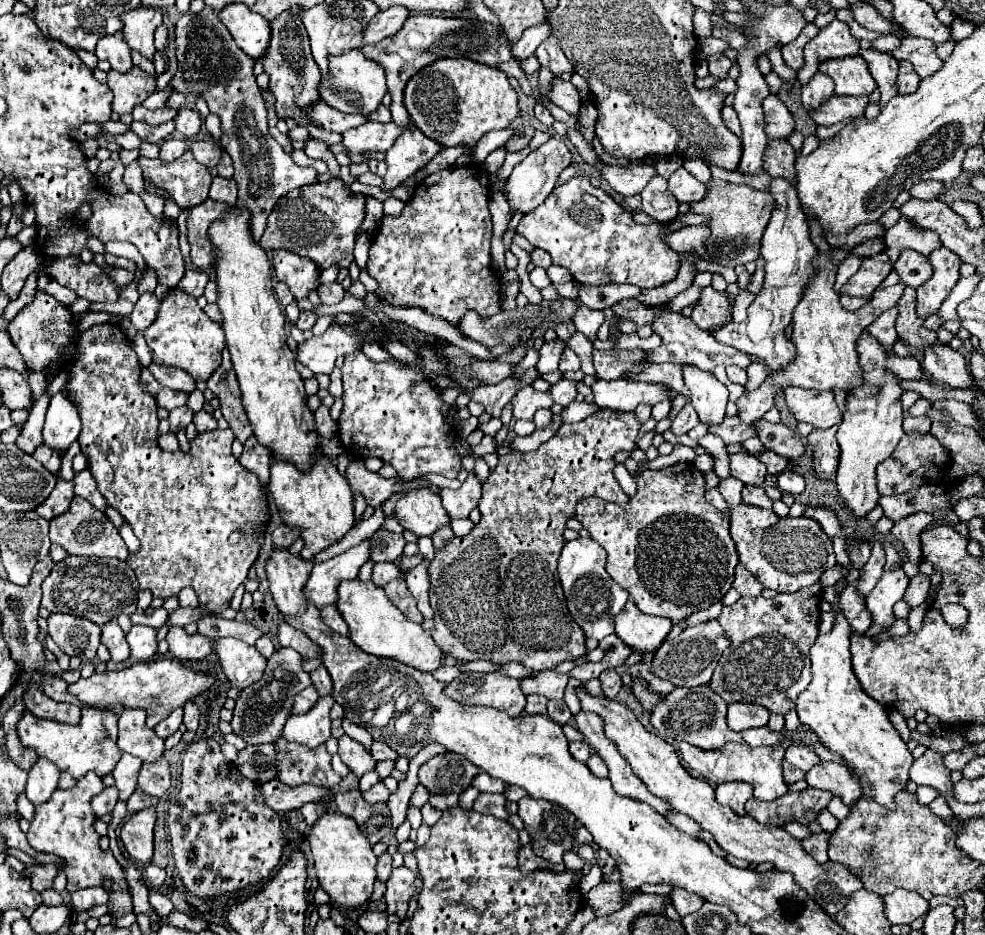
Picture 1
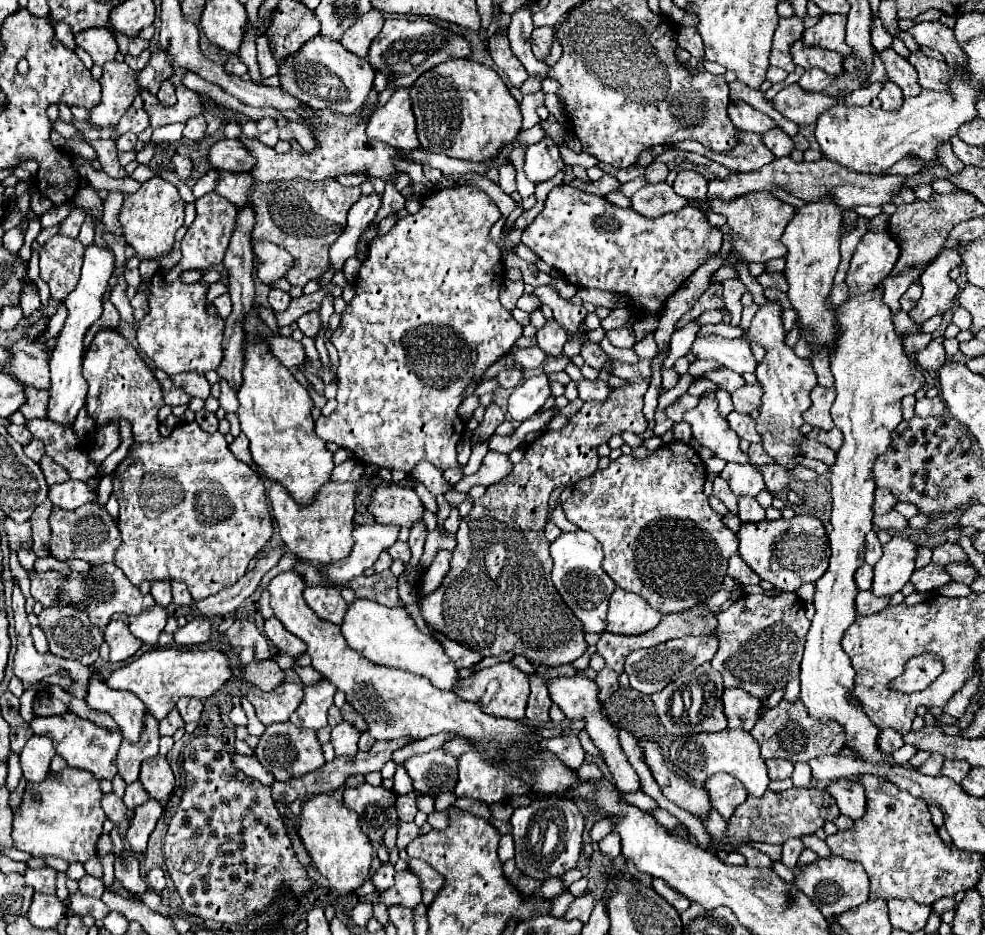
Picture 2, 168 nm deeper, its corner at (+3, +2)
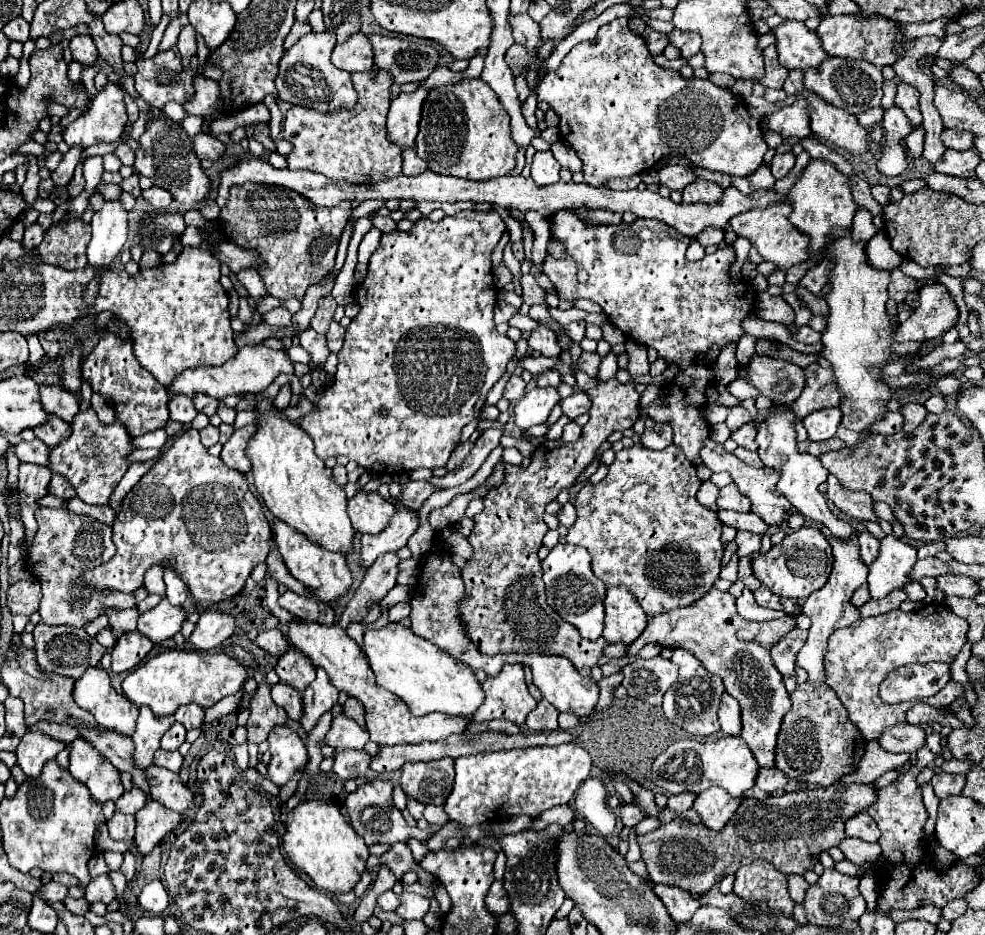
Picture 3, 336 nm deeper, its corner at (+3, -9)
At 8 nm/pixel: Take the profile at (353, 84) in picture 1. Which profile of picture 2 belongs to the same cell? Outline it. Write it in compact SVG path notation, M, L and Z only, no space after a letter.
M313 36L313 40L305 42L297 54L287 56L287 60L279 62L279 88L285 94L295 96L303 104L309 104L315 110L329 108L341 114L355 114L365 102L369 90L373 88L373 68L367 60L357 58L347 52L339 42L329 40L327 36Z

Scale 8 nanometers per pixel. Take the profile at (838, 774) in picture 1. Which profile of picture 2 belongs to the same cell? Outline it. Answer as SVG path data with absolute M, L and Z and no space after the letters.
M841 778L841 780L833 782L827 790L837 800L841 814L845 814L853 820L859 820L861 816L865 816L865 790L861 784Z

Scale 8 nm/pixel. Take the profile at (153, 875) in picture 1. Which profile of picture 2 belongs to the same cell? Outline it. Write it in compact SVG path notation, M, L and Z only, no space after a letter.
M153 868L151 872L147 872L145 880L147 880L151 890L155 890L155 892L163 892L165 890L165 872L161 868Z

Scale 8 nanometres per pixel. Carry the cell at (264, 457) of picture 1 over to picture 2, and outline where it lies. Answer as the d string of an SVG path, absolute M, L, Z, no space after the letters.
M239 434L239 436L229 444L229 450L233 452L233 456L235 456L237 460L241 460L241 462L245 462L247 466L253 468L253 460L251 460L251 456L249 456L249 440L247 440L245 434Z

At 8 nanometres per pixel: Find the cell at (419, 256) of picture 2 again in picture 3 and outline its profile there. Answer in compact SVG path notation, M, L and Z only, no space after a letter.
M471 209L471 211L459 211L451 217L447 215L439 223L435 223L431 219L419 219L411 231L383 233L379 249L369 259L367 277L363 279L363 283L359 283L359 287L355 291L355 299L359 303L359 313L345 331L345 343L343 343L343 349L339 351L335 383L323 391L323 397L317 403L317 409L299 419L301 429L305 429L311 435L311 439L315 443L315 453L321 459L345 455L345 457L349 457L349 461L355 461L373 473L409 473L409 471L421 469L421 467L427 467L429 471L433 471L437 467L447 465L449 455L453 453L453 449L457 447L457 441L461 439L461 429L469 421L479 417L483 401L487 397L487 391L503 377L509 359L515 355L515 341L511 341L507 335L499 335L495 329L495 323L493 323L497 289L495 289L493 273L491 273L491 255L493 255L493 249L497 247L501 235L505 233L505 229L507 227L505 227L503 219L495 211L479 213L479 211Z

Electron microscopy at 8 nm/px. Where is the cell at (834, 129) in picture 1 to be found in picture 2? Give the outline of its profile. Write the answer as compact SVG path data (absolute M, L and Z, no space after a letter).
M885 76L885 78L881 78L867 88L855 90L854 92L845 97L844 103L847 104L847 106L869 105L871 100L878 96L883 85L885 84L885 80L889 80L889 78Z

